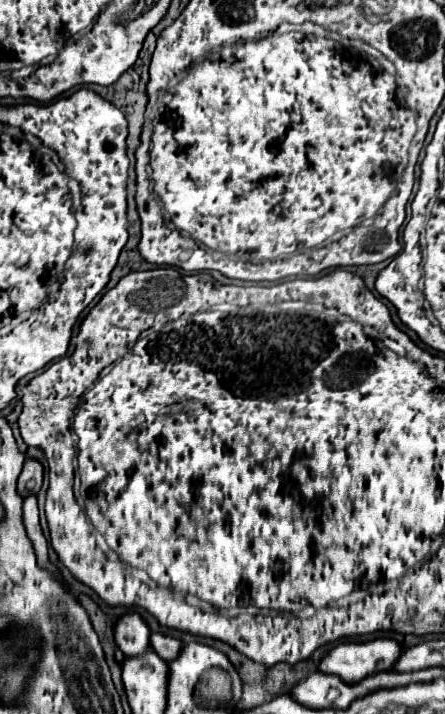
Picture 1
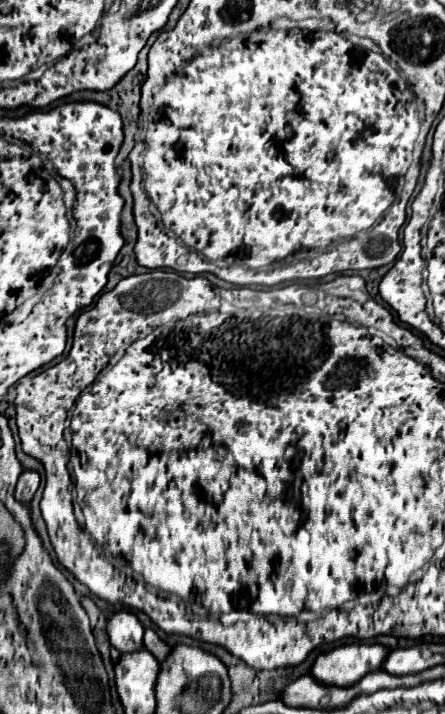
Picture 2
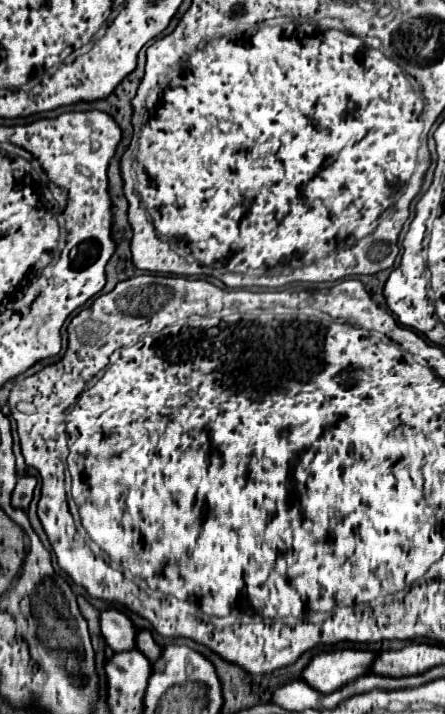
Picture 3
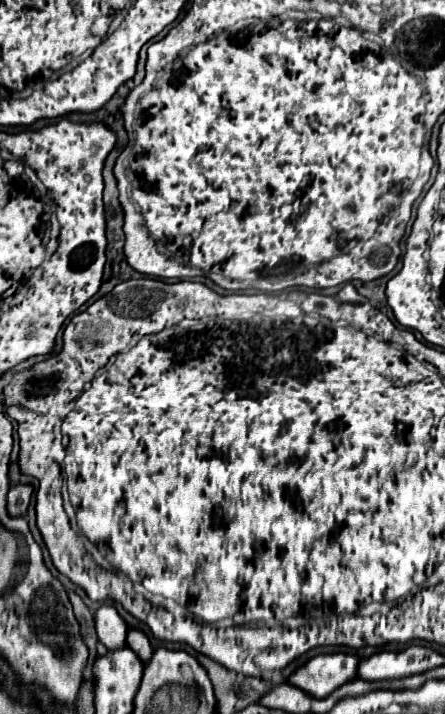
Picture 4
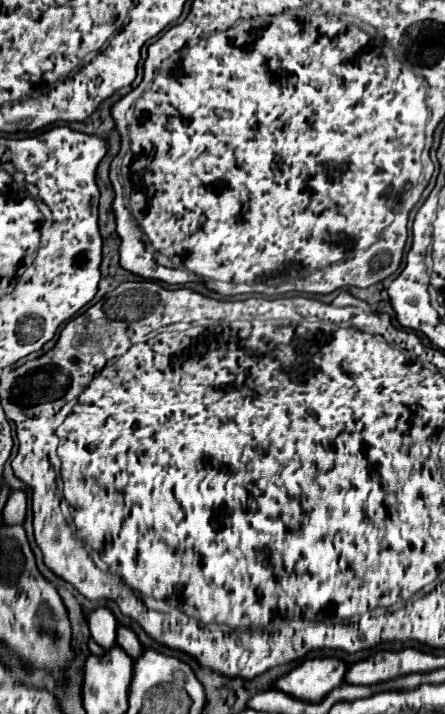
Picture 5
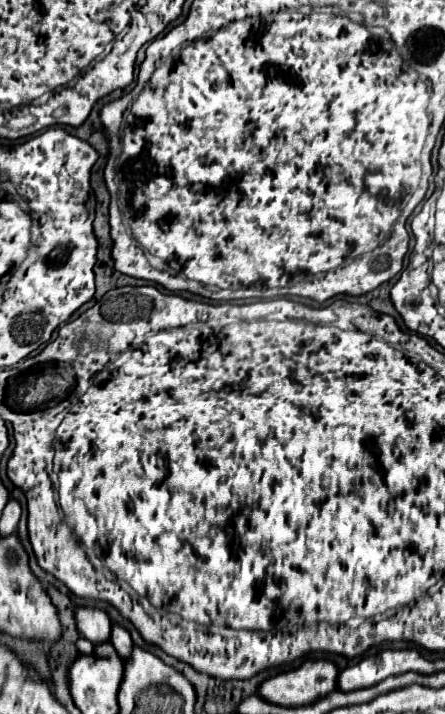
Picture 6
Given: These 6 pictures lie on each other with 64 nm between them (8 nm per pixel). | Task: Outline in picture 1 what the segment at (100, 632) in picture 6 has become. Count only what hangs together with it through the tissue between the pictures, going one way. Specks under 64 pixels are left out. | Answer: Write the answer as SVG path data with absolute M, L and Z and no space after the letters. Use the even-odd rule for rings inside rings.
M128 612L114 624L114 642L126 656L140 656L150 648L150 630L136 612Z

